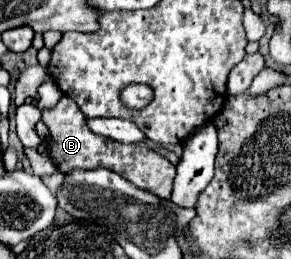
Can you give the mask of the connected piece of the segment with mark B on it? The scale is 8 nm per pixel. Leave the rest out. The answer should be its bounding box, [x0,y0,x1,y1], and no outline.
[42,96,176,198]

